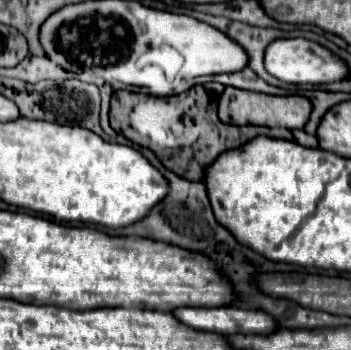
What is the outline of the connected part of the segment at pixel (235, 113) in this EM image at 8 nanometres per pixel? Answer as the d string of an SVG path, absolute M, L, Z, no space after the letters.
M228 86L218 100L218 118L226 124L236 124L236 126L256 124L256 126L268 126L268 128L282 126L282 128L294 130L294 128L304 128L310 112L312 112L312 104L304 96L270 96L262 92L232 88L232 86Z

